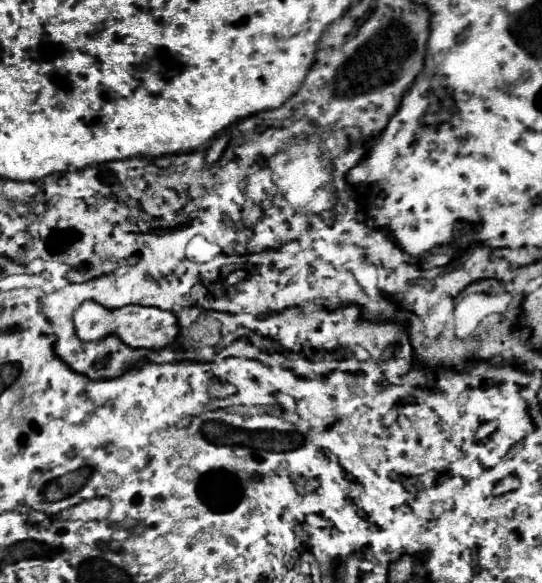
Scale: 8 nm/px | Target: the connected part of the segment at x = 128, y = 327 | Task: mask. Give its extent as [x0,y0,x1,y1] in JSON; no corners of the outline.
[74,300,176,347]

